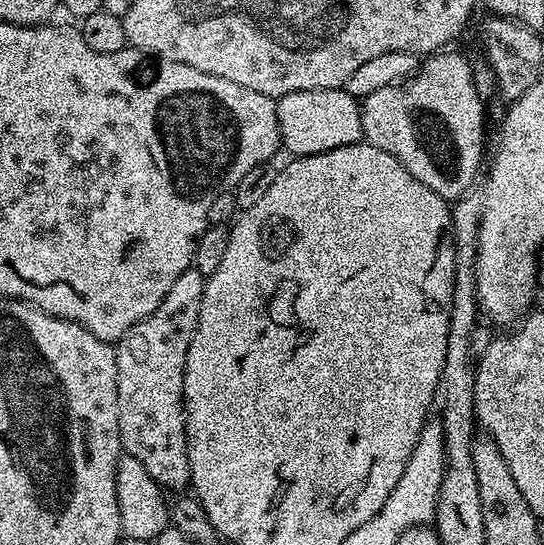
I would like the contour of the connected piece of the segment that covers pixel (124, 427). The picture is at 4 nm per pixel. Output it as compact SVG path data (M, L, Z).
M194 266L178 274L166 298L162 298L158 310L142 318L142 322L130 326L128 333L115 345L118 366L118 430L123 455L138 458L150 478L154 478L154 482L158 482L169 493L176 492L172 494L183 493L192 483L188 435L184 429L184 367L192 335L198 326L205 279Z

